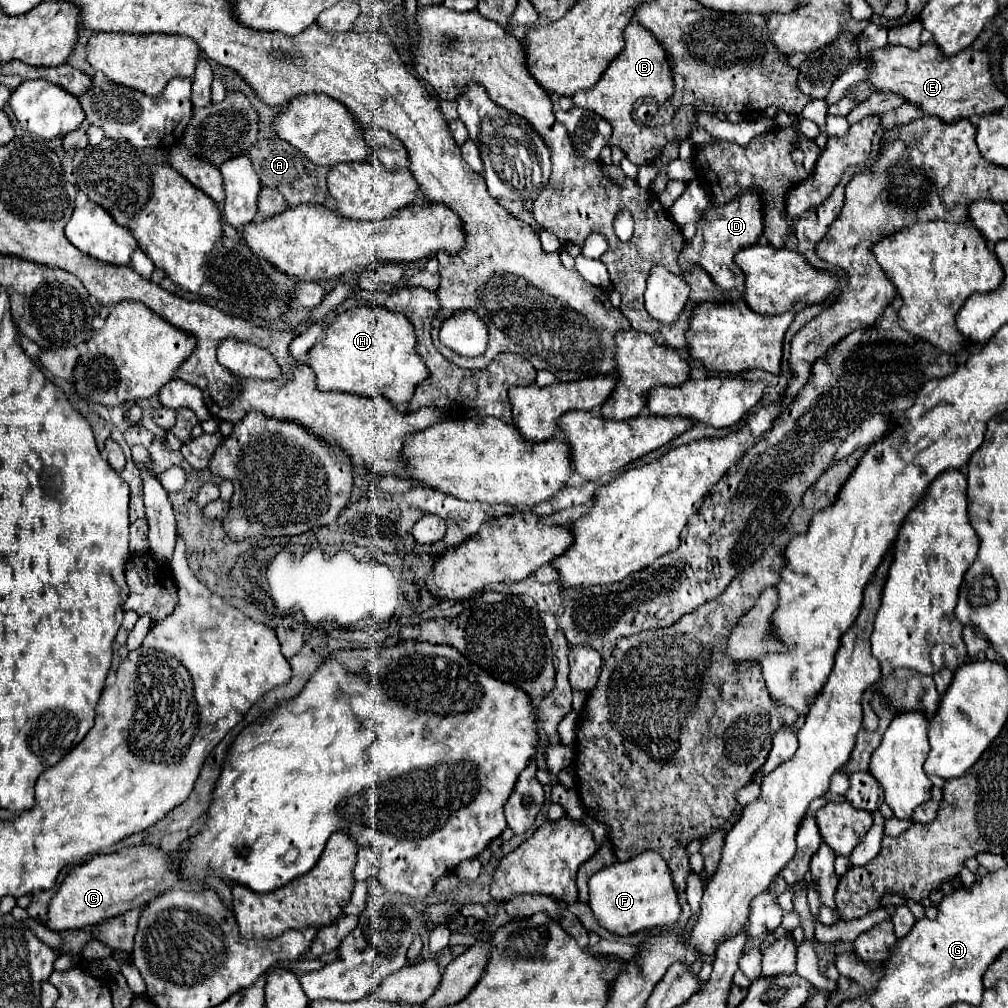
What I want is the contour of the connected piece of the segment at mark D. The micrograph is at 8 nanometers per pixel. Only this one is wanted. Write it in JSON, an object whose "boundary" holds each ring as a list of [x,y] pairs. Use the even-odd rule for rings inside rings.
{"boundary":[[[745,191],[721,207],[709,207],[703,219],[697,223],[695,237],[685,245],[685,249],[679,255],[683,277],[693,267],[699,267],[713,279],[713,283],[719,289],[743,291],[743,273],[733,263],[733,257],[739,249],[755,245],[761,233],[763,233],[763,213],[761,213],[761,197],[757,193]],[[731,271],[735,271],[737,277],[731,277]]]}

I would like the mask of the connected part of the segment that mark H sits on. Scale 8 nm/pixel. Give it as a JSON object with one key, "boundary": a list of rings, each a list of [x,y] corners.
{"boundary":[[[355,307],[339,313],[327,325],[323,339],[317,341],[313,349],[309,349],[307,363],[317,375],[319,391],[341,391],[363,397],[381,397],[391,401],[393,405],[403,405],[409,403],[415,387],[429,377],[429,369],[423,363],[423,359],[415,353],[415,345],[417,345],[417,337],[413,325],[403,313],[387,311],[385,307]]]}

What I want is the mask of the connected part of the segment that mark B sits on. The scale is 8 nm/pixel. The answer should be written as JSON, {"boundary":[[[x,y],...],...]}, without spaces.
{"boundary":[[[629,23],[623,31],[623,39],[625,39],[623,53],[619,53],[617,59],[609,63],[601,79],[591,89],[575,93],[573,103],[577,107],[599,113],[599,117],[609,121],[613,127],[609,145],[619,147],[625,153],[625,157],[639,167],[643,163],[651,163],[661,153],[667,141],[677,137],[687,139],[689,127],[685,125],[685,121],[681,121],[681,125],[675,123],[675,125],[661,125],[661,127],[643,127],[631,119],[633,103],[643,97],[643,89],[657,91],[657,95],[673,95],[674,83],[671,83],[673,79],[671,79],[671,69],[669,69],[665,49],[661,49],[657,39],[653,39],[653,35],[645,27],[641,27],[639,23]]]}

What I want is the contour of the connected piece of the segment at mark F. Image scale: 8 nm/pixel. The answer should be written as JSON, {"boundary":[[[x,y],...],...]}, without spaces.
{"boundary":[[[645,851],[631,861],[617,861],[597,871],[589,879],[589,907],[597,923],[617,935],[631,935],[655,927],[671,927],[677,923],[681,913],[671,871],[665,859],[655,851]]]}

